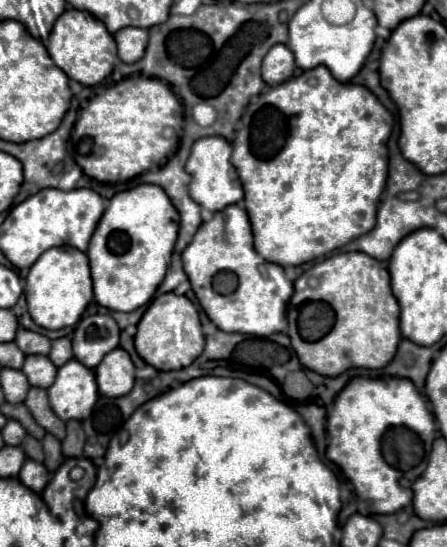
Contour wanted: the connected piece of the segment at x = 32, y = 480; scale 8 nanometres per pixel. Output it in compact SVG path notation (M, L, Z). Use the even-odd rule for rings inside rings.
M27 460L19 472L19 480L21 484L25 484L27 488L33 488L33 492L41 494L43 488L49 482L49 472L43 464L35 462L35 460Z

